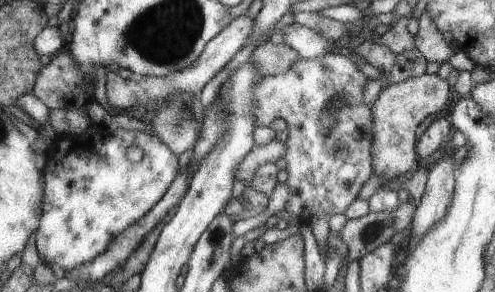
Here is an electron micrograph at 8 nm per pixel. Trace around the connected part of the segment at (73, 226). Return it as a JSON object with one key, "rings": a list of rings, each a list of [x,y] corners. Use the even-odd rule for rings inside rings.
{"rings":[[[91,123],[82,135],[60,135],[44,162],[50,180],[46,194],[50,209],[45,210],[44,219],[36,232],[36,249],[43,258],[40,263],[75,270],[105,254],[126,228],[137,224],[171,189],[179,175],[178,164],[178,156],[155,134],[148,135],[123,128],[108,133],[105,128]],[[133,145],[144,152],[143,159],[136,163],[129,162],[126,157],[127,149]]]}

